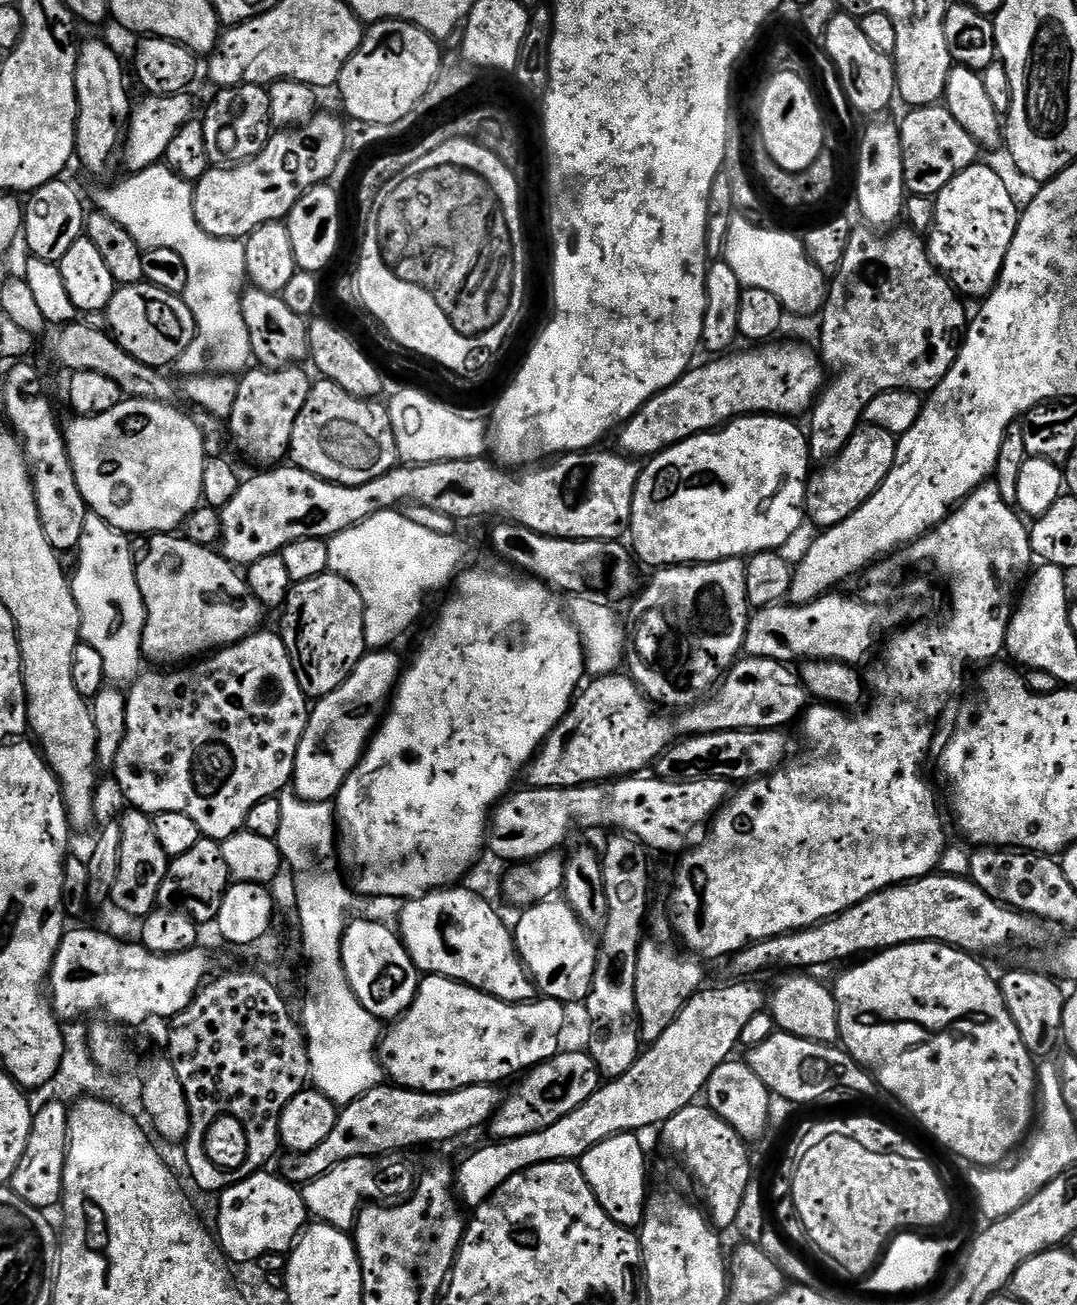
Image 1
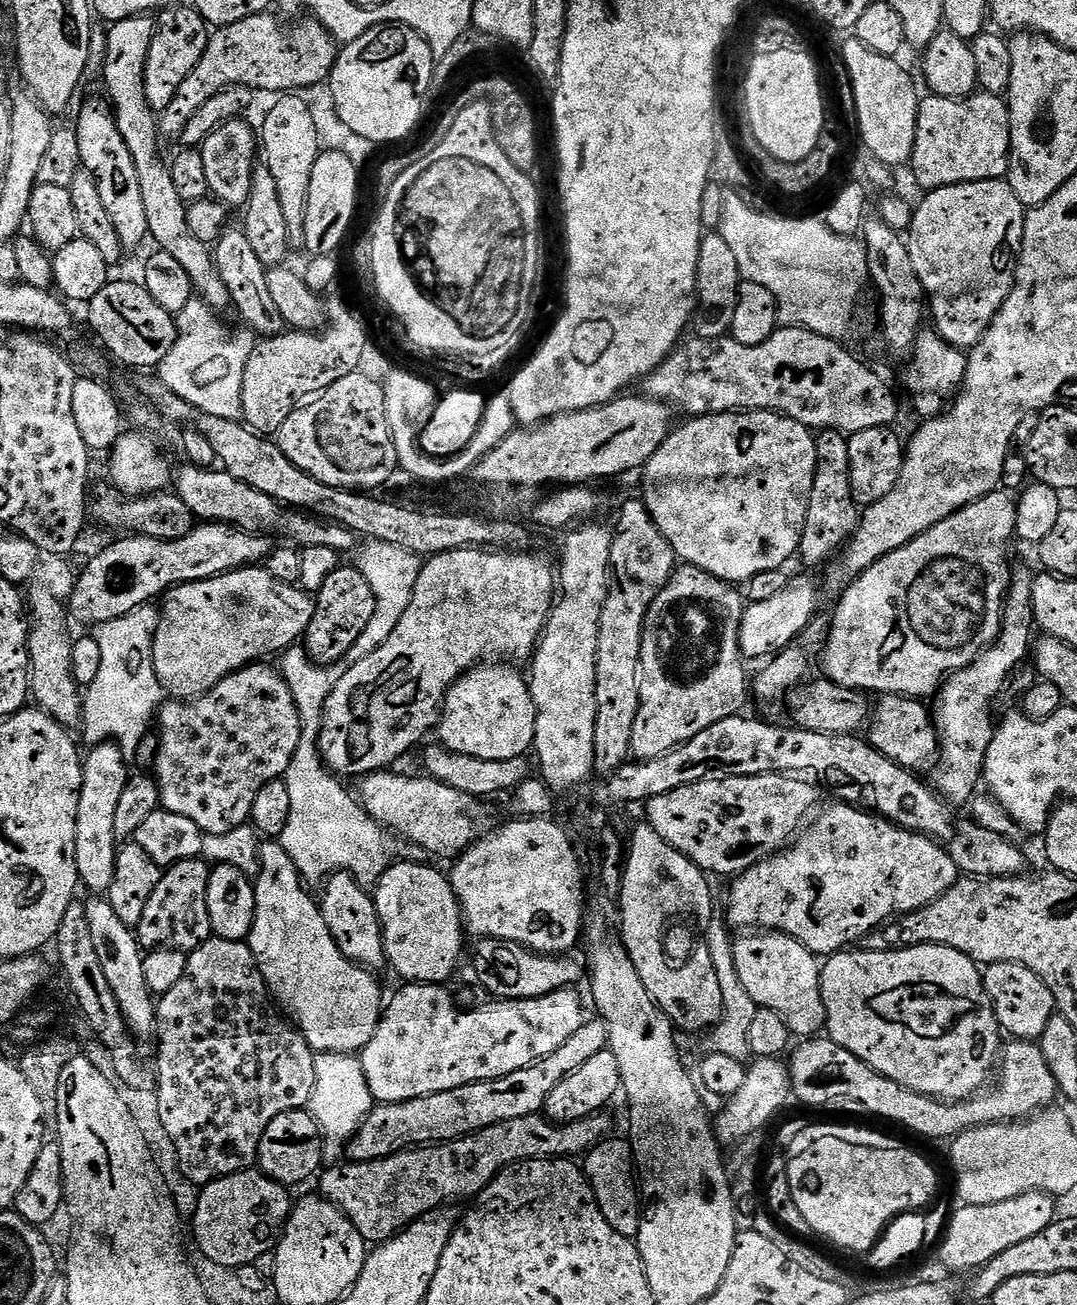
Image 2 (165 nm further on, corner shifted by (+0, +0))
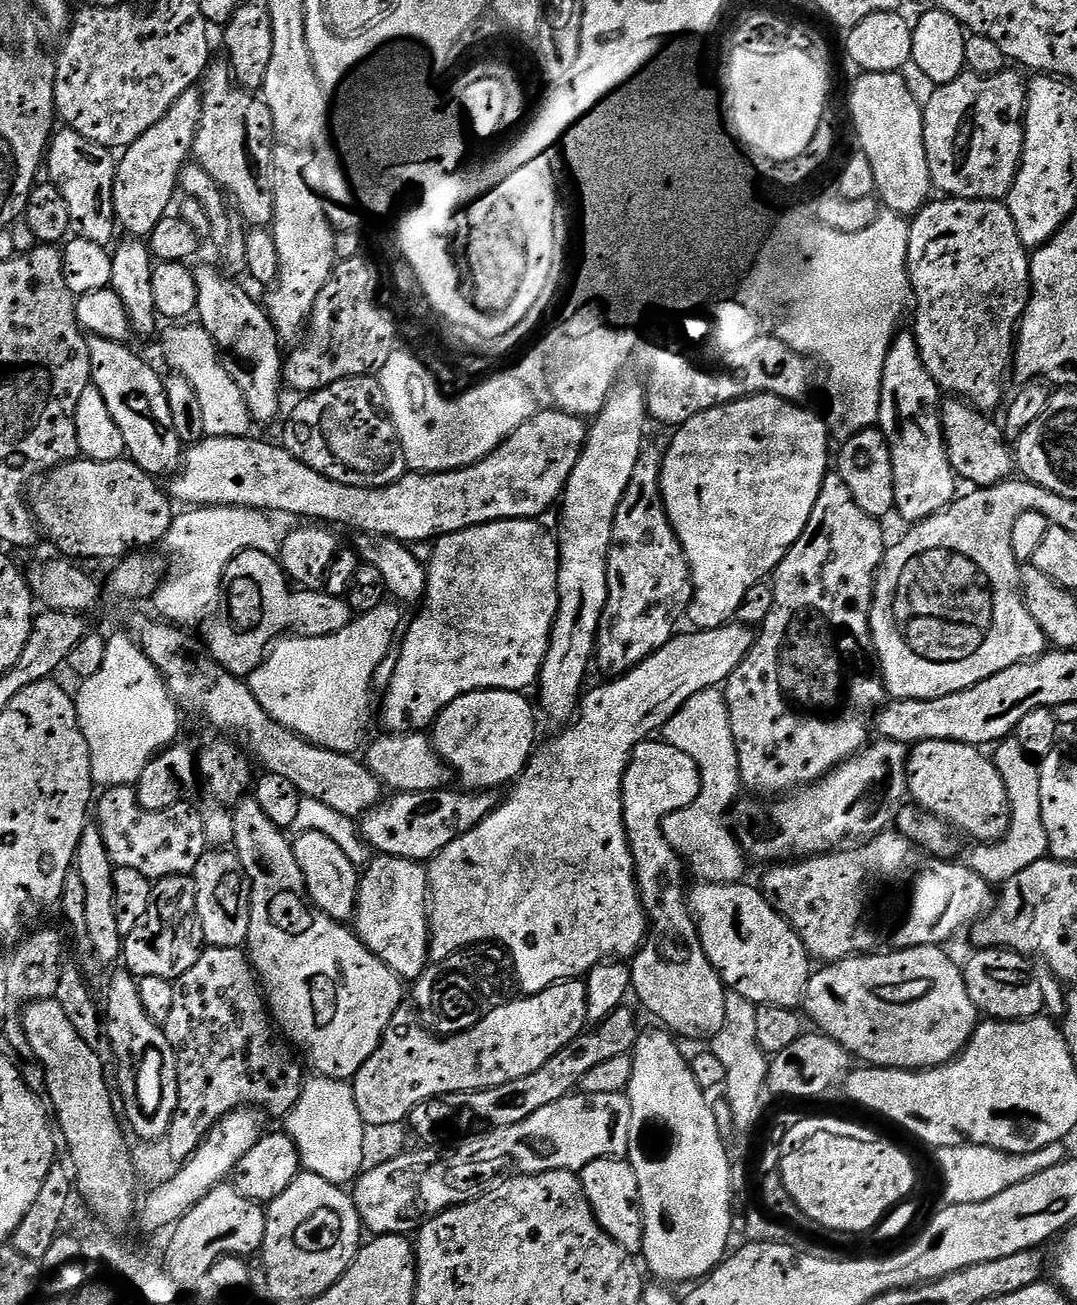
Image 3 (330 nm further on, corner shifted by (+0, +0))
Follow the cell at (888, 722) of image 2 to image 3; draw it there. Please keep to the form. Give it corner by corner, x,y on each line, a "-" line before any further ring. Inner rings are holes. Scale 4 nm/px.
923,740
911,745
908,753
906,771
908,774
908,791
911,799
919,807
933,812
947,824
959,830
965,837
973,836
976,842
995,842
1008,835
1010,809
1008,807
1008,791
1002,774
995,763
983,756
981,749
974,744
950,742
949,740

